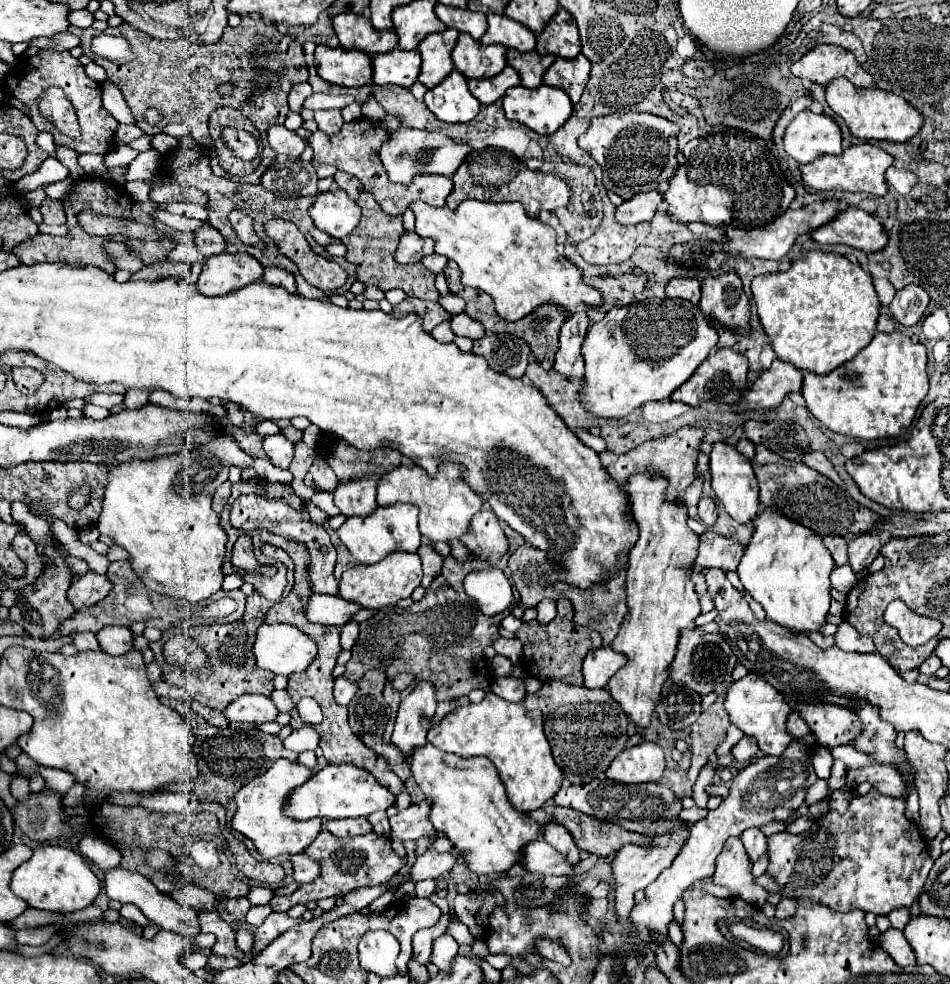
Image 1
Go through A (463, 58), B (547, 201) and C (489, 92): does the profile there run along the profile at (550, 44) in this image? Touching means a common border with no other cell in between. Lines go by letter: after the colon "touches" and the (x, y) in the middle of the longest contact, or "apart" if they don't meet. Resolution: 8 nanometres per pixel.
A: apart
B: apart
C: apart

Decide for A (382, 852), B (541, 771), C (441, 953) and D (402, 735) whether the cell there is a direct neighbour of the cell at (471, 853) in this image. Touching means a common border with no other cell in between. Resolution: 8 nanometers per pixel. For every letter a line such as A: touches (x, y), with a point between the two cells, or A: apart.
A: apart
B: touches (492, 763)
C: apart
D: touches (417, 748)

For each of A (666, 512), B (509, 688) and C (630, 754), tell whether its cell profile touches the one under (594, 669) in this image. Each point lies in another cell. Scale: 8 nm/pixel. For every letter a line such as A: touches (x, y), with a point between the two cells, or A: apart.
A: touches (621, 667)
B: apart
C: apart

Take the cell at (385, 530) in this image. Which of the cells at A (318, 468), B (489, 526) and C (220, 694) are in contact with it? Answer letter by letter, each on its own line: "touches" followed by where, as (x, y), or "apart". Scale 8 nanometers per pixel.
A: apart
B: apart
C: apart

